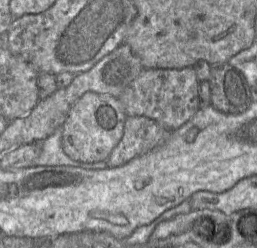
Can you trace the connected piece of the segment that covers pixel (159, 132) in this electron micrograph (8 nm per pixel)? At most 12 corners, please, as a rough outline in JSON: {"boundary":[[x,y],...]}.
{"boundary":[[127,116],[107,158],[121,166],[163,144],[171,131],[153,119]]}

